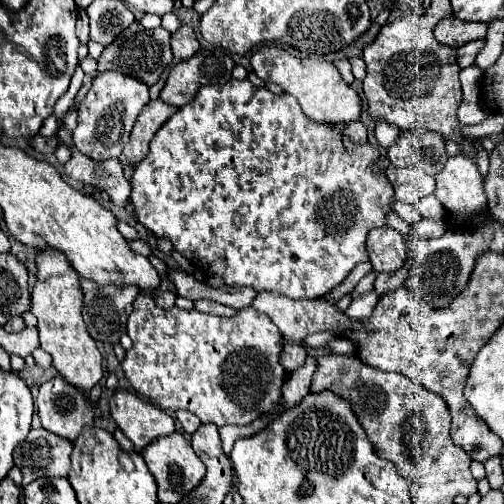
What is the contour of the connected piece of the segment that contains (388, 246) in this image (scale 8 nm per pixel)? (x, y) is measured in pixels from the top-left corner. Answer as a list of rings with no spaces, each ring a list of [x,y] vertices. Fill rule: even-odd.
[[[391,227],[373,229],[373,233],[369,233],[367,249],[375,273],[395,273],[407,259],[405,237]]]

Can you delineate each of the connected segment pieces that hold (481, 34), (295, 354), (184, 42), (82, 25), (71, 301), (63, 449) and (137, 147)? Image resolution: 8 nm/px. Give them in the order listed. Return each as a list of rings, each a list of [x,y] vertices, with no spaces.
[[[457,17],[443,19],[435,27],[435,37],[443,41],[445,45],[461,47],[469,41],[484,39],[486,37],[487,25],[480,22],[461,21]]]
[[[287,343],[281,351],[281,365],[287,371],[295,371],[297,367],[301,367],[305,363],[305,359],[307,359],[307,351],[299,343]]]
[[[181,25],[171,35],[171,51],[177,59],[189,59],[199,51],[199,41],[191,25]]]
[[[79,9],[79,19],[77,19],[77,37],[81,43],[89,41],[89,17],[85,9]]]
[[[37,249],[37,281],[31,289],[31,313],[37,317],[41,349],[53,357],[53,367],[65,381],[89,391],[103,377],[101,353],[83,321],[83,293],[79,275],[57,249]]]
[[[31,429],[27,439],[13,451],[15,465],[23,473],[23,485],[39,477],[67,477],[73,443],[45,429]]]
[[[151,99],[141,115],[137,117],[135,125],[133,125],[133,131],[131,131],[131,141],[129,145],[125,147],[125,157],[127,161],[135,167],[147,153],[149,153],[149,141],[151,137],[159,131],[159,127],[175,113],[177,109],[173,105],[167,105],[165,101],[161,99]]]

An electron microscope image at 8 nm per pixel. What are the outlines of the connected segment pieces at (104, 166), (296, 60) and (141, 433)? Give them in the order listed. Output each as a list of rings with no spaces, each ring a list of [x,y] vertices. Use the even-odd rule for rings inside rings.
[[[71,147],[73,157],[65,165],[65,173],[73,179],[79,179],[83,183],[89,183],[97,187],[99,191],[107,191],[113,205],[125,207],[131,195],[131,183],[123,175],[123,165],[119,159],[97,163],[81,153],[77,153],[75,147]]]
[[[261,47],[257,53],[251,57],[251,67],[253,71],[263,79],[263,81],[273,81],[277,83],[285,93],[293,95],[299,99],[301,109],[307,117],[315,121],[329,121],[329,123],[351,123],[361,119],[361,109],[363,101],[359,93],[347,85],[339,73],[339,69],[333,63],[311,59],[311,57],[297,57],[293,53],[287,53],[285,49],[279,47]],[[271,59],[275,65],[267,67],[263,61]]]
[[[117,391],[109,407],[115,423],[137,451],[143,451],[159,437],[175,433],[173,417],[135,393]]]

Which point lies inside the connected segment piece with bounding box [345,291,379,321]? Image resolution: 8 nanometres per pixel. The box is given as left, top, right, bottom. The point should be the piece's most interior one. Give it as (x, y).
(361, 308)

